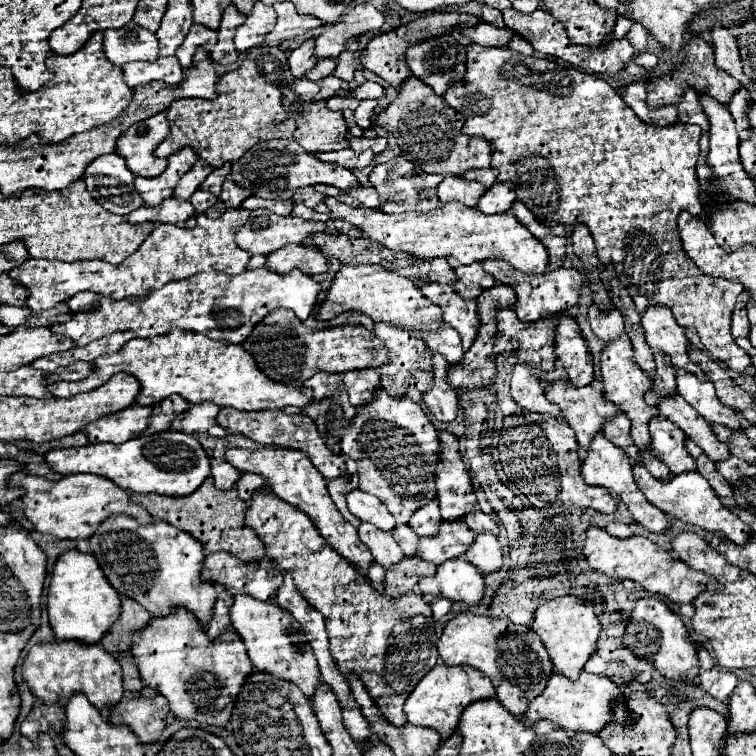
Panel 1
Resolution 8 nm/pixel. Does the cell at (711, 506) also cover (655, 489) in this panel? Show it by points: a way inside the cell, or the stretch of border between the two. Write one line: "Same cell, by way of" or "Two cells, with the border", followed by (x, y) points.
Same cell, by way of (683, 501)

